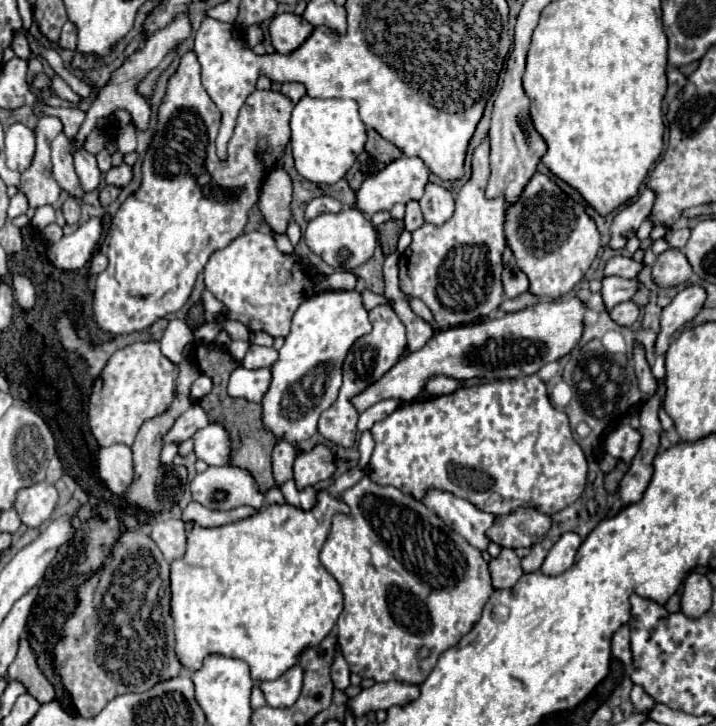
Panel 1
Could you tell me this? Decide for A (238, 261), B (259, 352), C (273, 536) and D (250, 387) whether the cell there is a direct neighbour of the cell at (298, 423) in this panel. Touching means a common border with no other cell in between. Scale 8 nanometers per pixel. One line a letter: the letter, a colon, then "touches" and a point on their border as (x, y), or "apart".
A: touches (292, 318)
B: touches (275, 358)
C: apart
D: touches (269, 385)

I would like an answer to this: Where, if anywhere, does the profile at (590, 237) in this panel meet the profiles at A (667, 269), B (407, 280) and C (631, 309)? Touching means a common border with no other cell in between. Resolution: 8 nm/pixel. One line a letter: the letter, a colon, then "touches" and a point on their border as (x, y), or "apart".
A: apart
B: touches (503, 226)
C: apart

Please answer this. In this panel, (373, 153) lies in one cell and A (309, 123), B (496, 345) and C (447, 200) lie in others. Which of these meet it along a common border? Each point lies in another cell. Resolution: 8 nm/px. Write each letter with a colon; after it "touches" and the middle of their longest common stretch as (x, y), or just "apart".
A: touches (359, 153)
B: apart
C: apart

